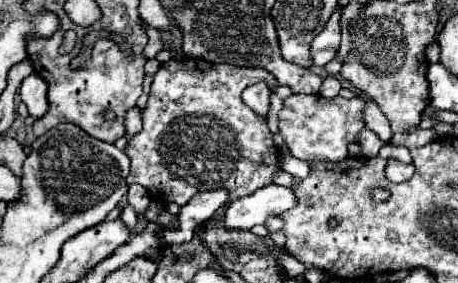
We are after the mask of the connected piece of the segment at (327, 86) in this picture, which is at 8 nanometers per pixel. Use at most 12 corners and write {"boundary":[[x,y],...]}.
{"boundary":[[326,77],[320,95],[336,97],[340,87],[334,77]]}

